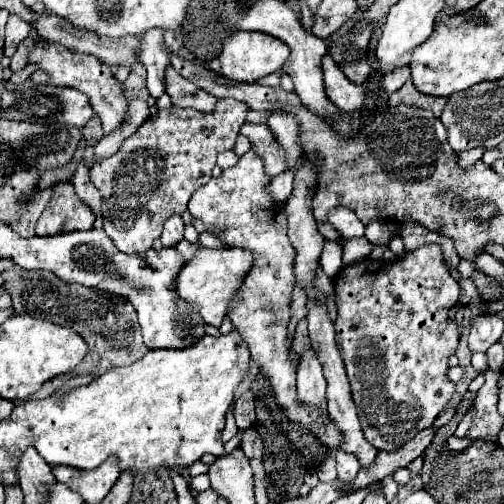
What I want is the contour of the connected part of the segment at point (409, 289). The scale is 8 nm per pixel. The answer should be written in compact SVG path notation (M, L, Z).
M423 245L411 253L407 253L407 257L401 257L393 263L389 261L373 261L373 259L365 259L359 261L347 269L343 269L337 277L335 277L335 297L337 297L337 321L335 321L335 333L337 333L337 347L341 351L341 357L345 361L347 367L347 375L351 381L351 389L353 389L353 401L357 405L357 413L359 413L359 421L365 433L365 439L379 451L397 451L399 447L403 447L409 439L413 439L419 431L423 431L425 427L429 427L439 413L447 407L449 399L455 393L455 383L449 381L447 377L447 369L449 369L449 355L453 355L457 351L459 345L459 329L455 325L455 321L447 319L447 311L457 305L459 299L459 285L457 281L449 275L449 271L445 269L445 261L443 261L443 253L441 247L435 245Z

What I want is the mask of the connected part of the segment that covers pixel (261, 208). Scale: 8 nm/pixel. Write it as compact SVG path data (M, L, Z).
M251 149L247 155L239 159L239 163L231 169L225 169L217 179L211 179L207 185L197 189L189 201L189 213L195 219L201 219L207 229L225 227L225 231L215 231L229 247L245 247L255 255L255 267L245 277L237 301L229 311L229 319L235 329L247 341L253 361L267 375L275 389L275 399L285 411L285 415L303 425L315 437L319 437L329 449L337 449L341 435L333 421L325 429L317 427L317 413L301 403L295 397L295 367L289 361L289 345L287 345L287 325L289 325L289 301L295 285L293 279L293 263L295 249L287 237L287 217L279 203L271 199L267 193L269 177L263 171L261 157Z

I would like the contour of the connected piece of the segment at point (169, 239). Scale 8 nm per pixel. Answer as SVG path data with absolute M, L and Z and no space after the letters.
M173 215L165 221L165 229L163 229L163 235L161 235L161 241L163 241L163 247L175 247L181 239L183 239L183 221L179 215Z

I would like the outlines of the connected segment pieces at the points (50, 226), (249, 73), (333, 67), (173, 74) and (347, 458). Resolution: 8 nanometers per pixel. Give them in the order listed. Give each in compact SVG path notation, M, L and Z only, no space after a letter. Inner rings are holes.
M59 183L53 191L53 197L45 211L41 213L35 233L37 235L61 235L69 231L87 231L93 229L95 215L85 207L71 183Z
M239 31L233 37L229 37L223 45L223 51L219 55L221 75L239 83L255 83L261 77L279 71L287 57L289 57L289 47L277 37L267 33L257 33L257 31Z
M329 55L323 57L323 75L325 75L325 91L327 97L345 113L355 113L365 105L365 89L361 85L351 83L337 63Z
M171 65L167 67L165 85L167 85L167 93L173 101L173 105L177 105L177 107L193 107L197 111L211 113L217 103L217 99L213 95L209 95L207 91L201 91L195 83L181 77Z
M337 449L337 479L341 483L349 483L357 477L357 471L359 471L359 461L353 455Z

